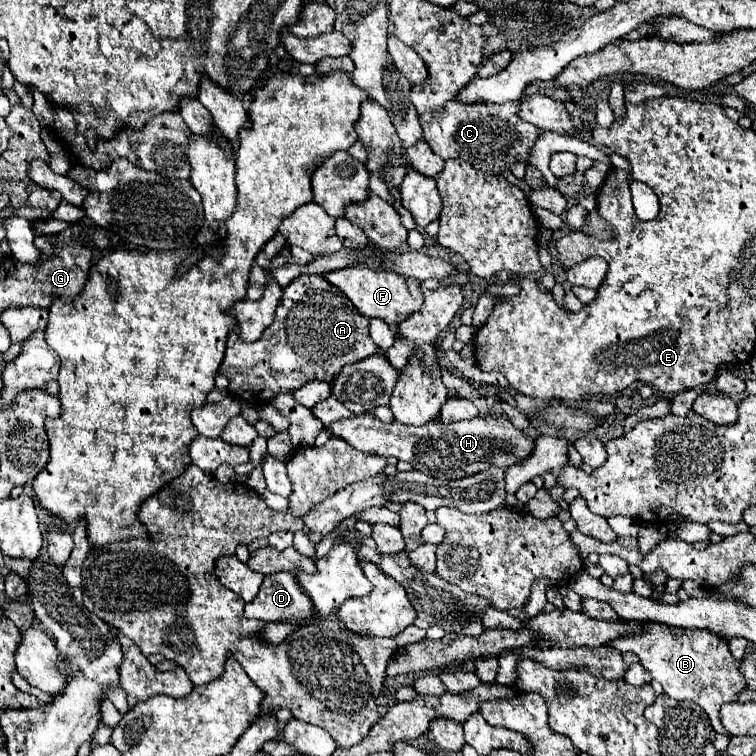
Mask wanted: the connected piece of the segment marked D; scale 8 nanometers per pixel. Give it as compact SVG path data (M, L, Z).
M282 571L274 575L266 575L260 585L258 595L244 609L248 619L262 621L288 621L288 623L320 623L320 615L306 595L306 591L298 585L294 573Z

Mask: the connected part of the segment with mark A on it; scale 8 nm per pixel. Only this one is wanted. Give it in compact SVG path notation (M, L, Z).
M302 275L284 289L276 319L258 341L240 341L236 329L230 331L220 371L230 379L232 395L250 403L268 403L278 393L298 389L312 379L330 383L342 365L366 359L376 351L378 347L368 335L368 319L352 301L322 275Z

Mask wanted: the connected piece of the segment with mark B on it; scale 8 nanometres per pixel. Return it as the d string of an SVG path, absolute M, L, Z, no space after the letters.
M644 623L646 633L638 637L620 637L618 641L612 641L616 649L630 651L638 655L640 663L648 669L652 679L656 679L662 687L664 693L676 701L694 701L700 705L706 715L710 717L710 723L714 731L726 733L724 727L720 725L718 711L722 703L734 701L736 693L740 693L746 687L746 681L740 673L740 661L732 657L728 649L728 641L710 633L710 631L700 631L700 629L680 629L680 627L666 627L662 623Z

